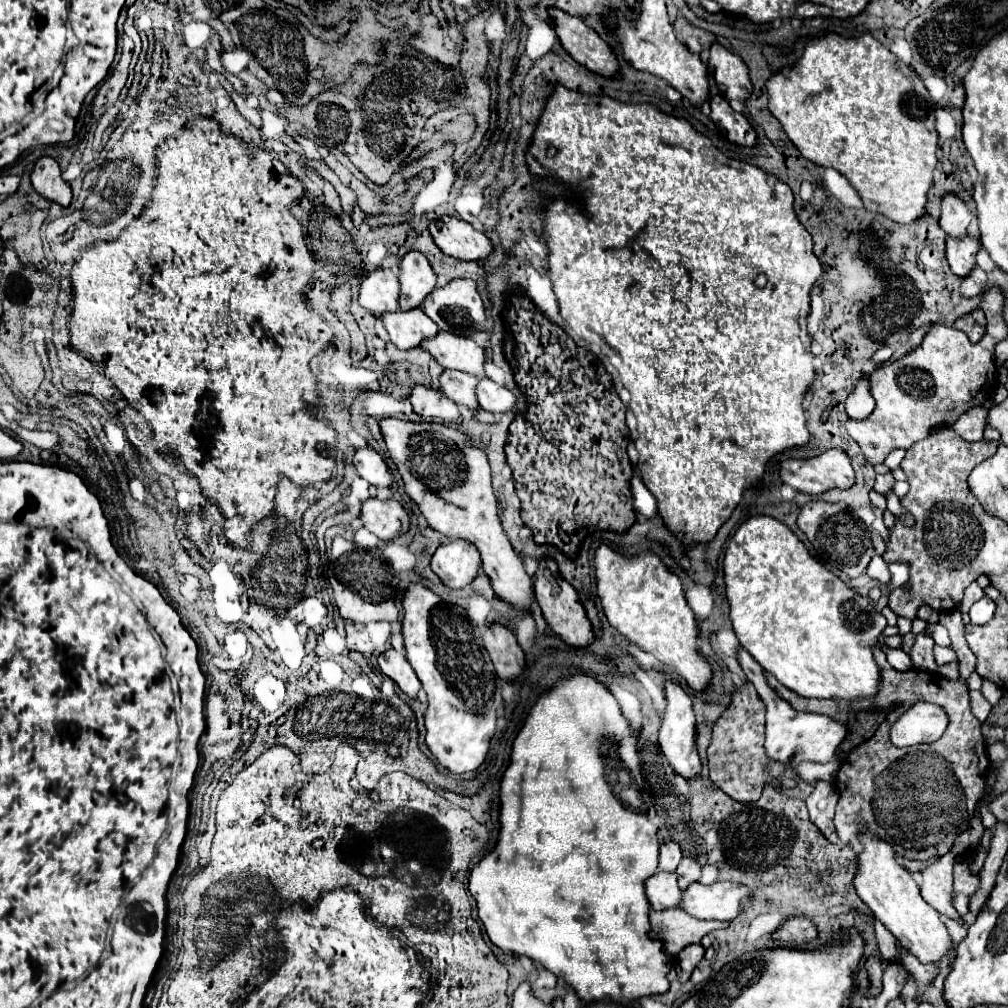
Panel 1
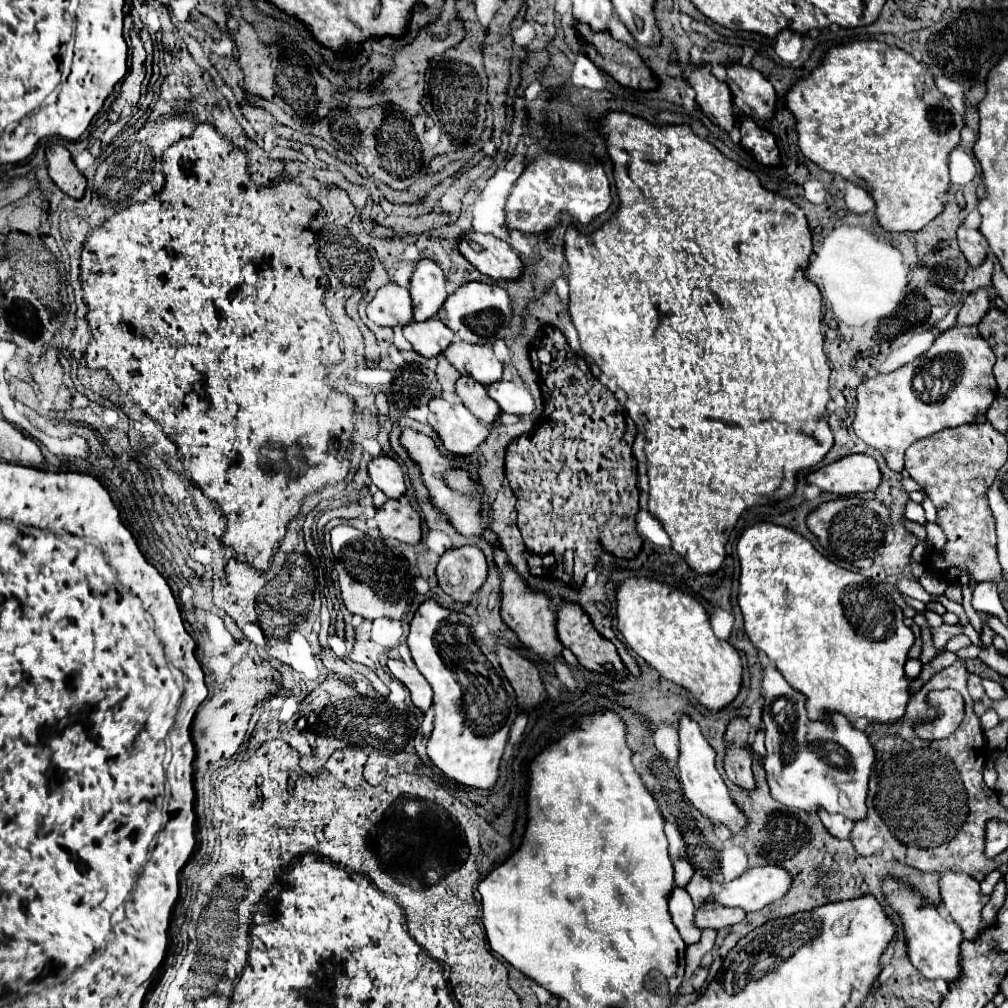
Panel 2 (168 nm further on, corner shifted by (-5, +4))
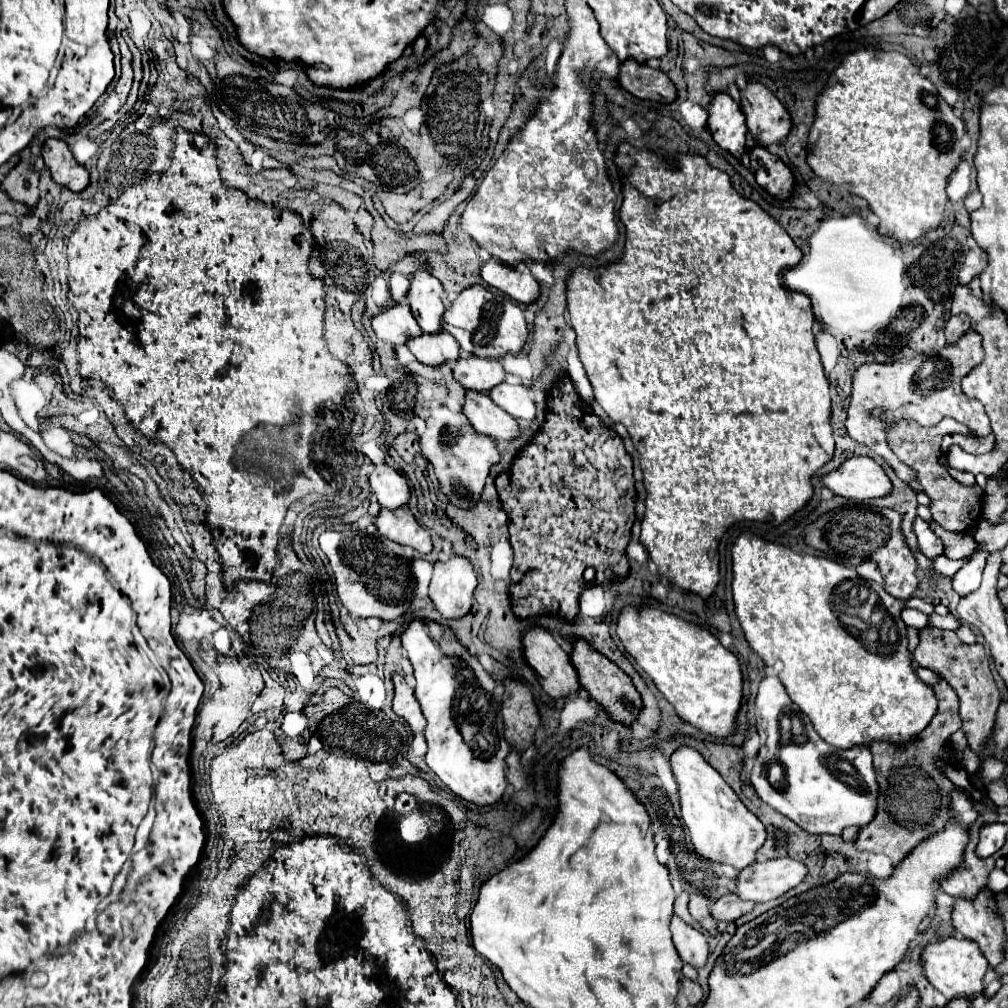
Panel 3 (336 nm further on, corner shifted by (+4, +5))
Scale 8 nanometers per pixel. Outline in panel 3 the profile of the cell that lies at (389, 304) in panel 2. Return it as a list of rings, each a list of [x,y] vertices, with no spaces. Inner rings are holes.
[[[395,304],[393,308],[387,308],[379,316],[375,316],[373,330],[375,330],[377,338],[381,338],[383,342],[389,342],[389,344],[395,344],[395,346],[405,344],[409,338],[423,334],[423,330],[415,322],[409,306],[401,306],[401,304]]]

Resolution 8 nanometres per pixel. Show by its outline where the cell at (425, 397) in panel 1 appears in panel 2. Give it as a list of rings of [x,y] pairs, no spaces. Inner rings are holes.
[[[442,397],[430,401],[428,423],[440,433],[446,451],[468,457],[490,433],[462,403],[448,403]]]

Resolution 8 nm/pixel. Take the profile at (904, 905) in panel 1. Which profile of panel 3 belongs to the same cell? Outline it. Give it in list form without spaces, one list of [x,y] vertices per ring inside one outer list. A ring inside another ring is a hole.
[[[951,936],[951,938],[935,938],[931,944],[925,946],[925,950],[923,950],[923,968],[925,968],[927,980],[947,1000],[953,1000],[957,996],[977,998],[985,990],[983,978],[985,978],[985,974],[989,970],[989,962],[981,954],[981,950],[979,950],[979,946],[975,942]]]

